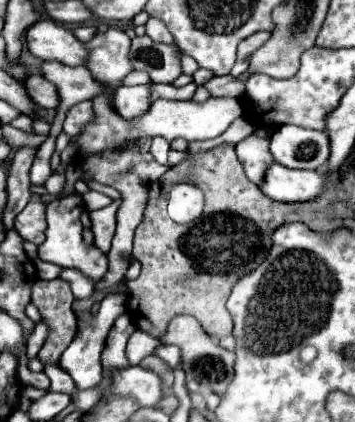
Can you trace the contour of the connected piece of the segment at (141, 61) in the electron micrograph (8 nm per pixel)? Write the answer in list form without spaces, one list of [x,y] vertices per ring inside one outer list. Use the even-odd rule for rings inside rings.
[[[150,36],[132,40],[130,60],[136,70],[146,70],[152,82],[170,84],[182,74],[180,50],[174,44],[158,44]]]

